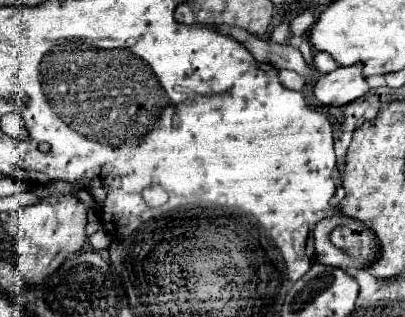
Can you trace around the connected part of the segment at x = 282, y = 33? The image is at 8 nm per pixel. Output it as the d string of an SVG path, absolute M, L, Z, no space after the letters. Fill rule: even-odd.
M282 24L282 26L276 26L274 32L270 34L270 40L272 42L278 42L278 44L292 44L290 40L290 26L288 24Z

